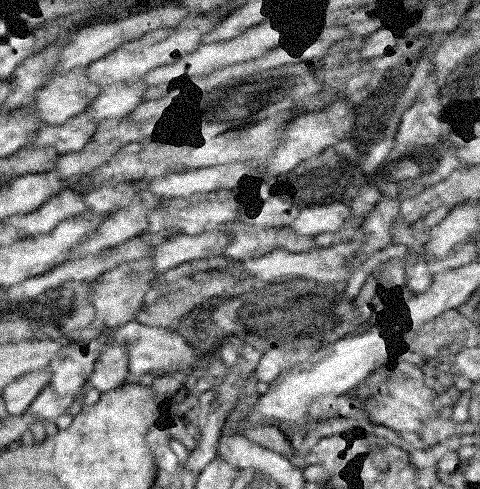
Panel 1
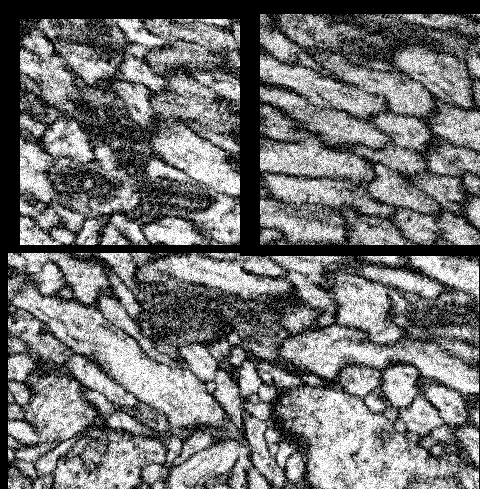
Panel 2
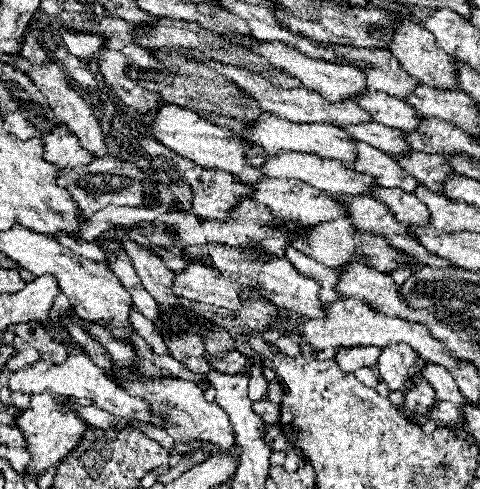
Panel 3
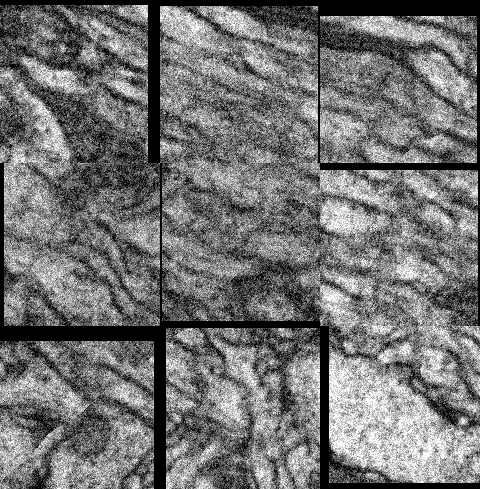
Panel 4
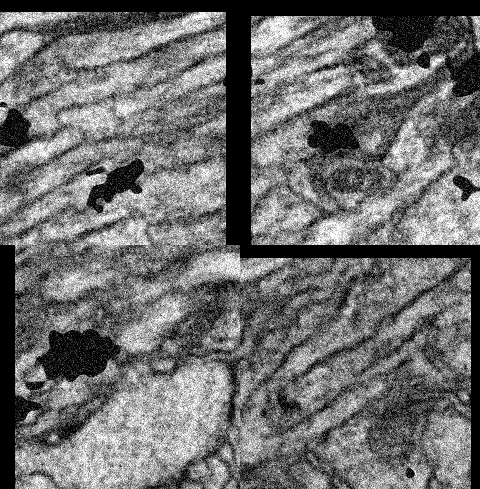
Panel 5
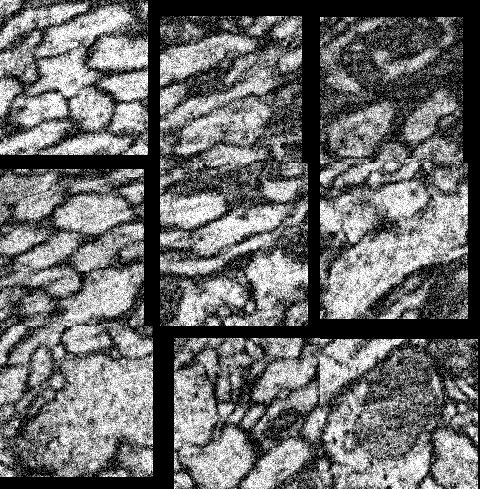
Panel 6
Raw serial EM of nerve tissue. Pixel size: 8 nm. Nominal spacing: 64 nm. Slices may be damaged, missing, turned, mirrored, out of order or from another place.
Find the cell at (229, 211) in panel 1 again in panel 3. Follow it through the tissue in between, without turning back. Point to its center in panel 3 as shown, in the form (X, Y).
(290, 199)

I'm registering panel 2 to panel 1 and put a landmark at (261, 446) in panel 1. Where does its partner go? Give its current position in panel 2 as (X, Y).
(212, 446)

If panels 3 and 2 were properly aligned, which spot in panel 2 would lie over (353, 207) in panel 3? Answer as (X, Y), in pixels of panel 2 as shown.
(384, 235)

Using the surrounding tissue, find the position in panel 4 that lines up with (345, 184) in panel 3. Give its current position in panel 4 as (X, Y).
(368, 192)

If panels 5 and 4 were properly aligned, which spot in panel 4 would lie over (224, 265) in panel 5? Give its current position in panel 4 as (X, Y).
(286, 246)

